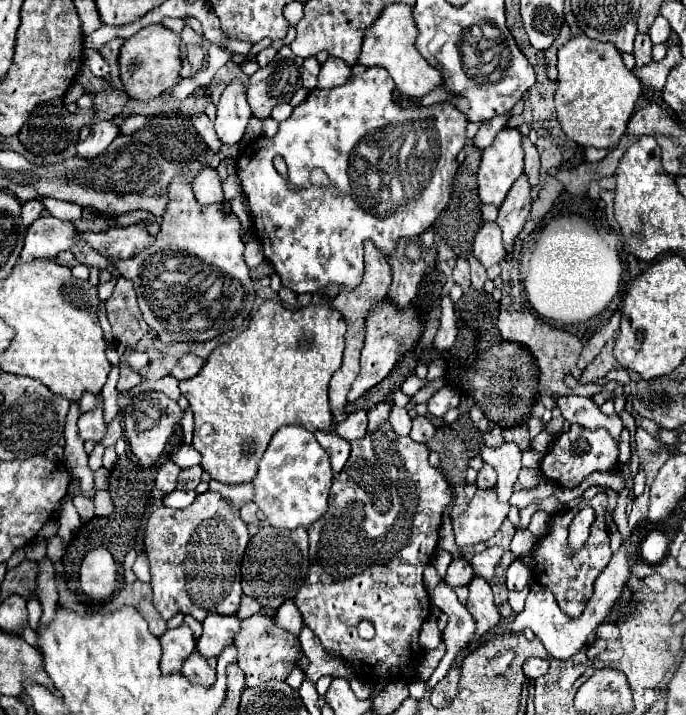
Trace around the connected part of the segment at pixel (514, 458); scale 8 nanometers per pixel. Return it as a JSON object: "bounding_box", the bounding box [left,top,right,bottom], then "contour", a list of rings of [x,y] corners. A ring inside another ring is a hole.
{"bounding_box":[479,442,521,502],"contour":[[[505,442],[497,448],[481,446],[479,456],[497,470],[497,498],[507,502],[521,470],[521,450],[515,444]]]}

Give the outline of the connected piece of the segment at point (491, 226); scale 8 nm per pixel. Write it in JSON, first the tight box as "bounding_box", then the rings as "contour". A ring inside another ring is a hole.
{"bounding_box":[473,222,505,268],"contour":[[[485,222],[483,228],[475,236],[473,256],[483,268],[499,264],[505,258],[505,250],[501,244],[501,230],[495,222]]]}

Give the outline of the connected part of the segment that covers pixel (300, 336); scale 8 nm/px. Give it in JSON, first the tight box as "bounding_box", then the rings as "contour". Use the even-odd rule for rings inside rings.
{"bounding_box":[181,302,345,484],"contour":[[[263,302],[259,306],[259,310],[255,312],[255,316],[251,318],[251,324],[247,330],[243,330],[235,340],[227,342],[227,344],[221,344],[217,346],[211,356],[207,358],[205,366],[201,368],[201,372],[189,380],[183,380],[181,382],[181,394],[189,400],[189,408],[195,416],[195,436],[193,436],[193,448],[201,452],[203,460],[201,460],[201,468],[205,472],[211,474],[213,480],[219,480],[223,484],[243,484],[243,482],[251,482],[255,476],[257,476],[257,462],[261,460],[265,448],[269,446],[269,440],[271,436],[287,422],[293,422],[293,424],[299,424],[303,428],[307,428],[309,432],[329,432],[331,424],[333,424],[333,414],[331,414],[331,408],[329,408],[329,400],[327,400],[327,388],[329,388],[329,380],[333,376],[333,372],[341,366],[341,358],[343,358],[343,336],[345,336],[345,322],[343,322],[343,316],[333,312],[333,308],[329,304],[307,304],[299,310],[287,310],[283,308],[279,302]]]}

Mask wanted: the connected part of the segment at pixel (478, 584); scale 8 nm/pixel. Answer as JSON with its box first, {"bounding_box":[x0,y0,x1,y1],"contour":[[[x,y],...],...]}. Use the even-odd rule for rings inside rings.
{"bounding_box":[467,576,499,638],"contour":[[[477,576],[469,582],[469,598],[467,598],[467,610],[477,620],[475,636],[483,638],[493,626],[499,624],[499,612],[493,604],[493,592],[485,578]]]}

